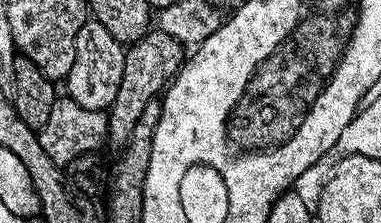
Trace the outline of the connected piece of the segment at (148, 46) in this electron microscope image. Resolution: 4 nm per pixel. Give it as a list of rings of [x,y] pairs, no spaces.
[[[159,28],[149,29],[144,37],[125,49],[122,82],[118,84],[118,96],[114,96],[111,106],[106,111],[109,143],[113,142],[116,148],[122,148],[128,143],[130,132],[134,132],[134,124],[138,124],[146,104],[153,102],[157,95],[171,83],[172,79],[180,73],[180,68],[185,61],[186,46]]]

